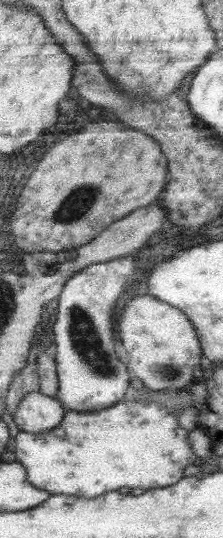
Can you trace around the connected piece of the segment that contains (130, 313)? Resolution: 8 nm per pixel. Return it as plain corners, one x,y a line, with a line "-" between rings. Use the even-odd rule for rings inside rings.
150,294
134,297
124,304
120,320
115,325
115,335
120,359
130,373
130,376
137,377
148,387
150,391
164,391
170,387
174,392
189,385
194,381
194,367
200,363
201,349
198,338
194,335
194,329
190,327
188,318
184,313
176,311
175,307
159,302

